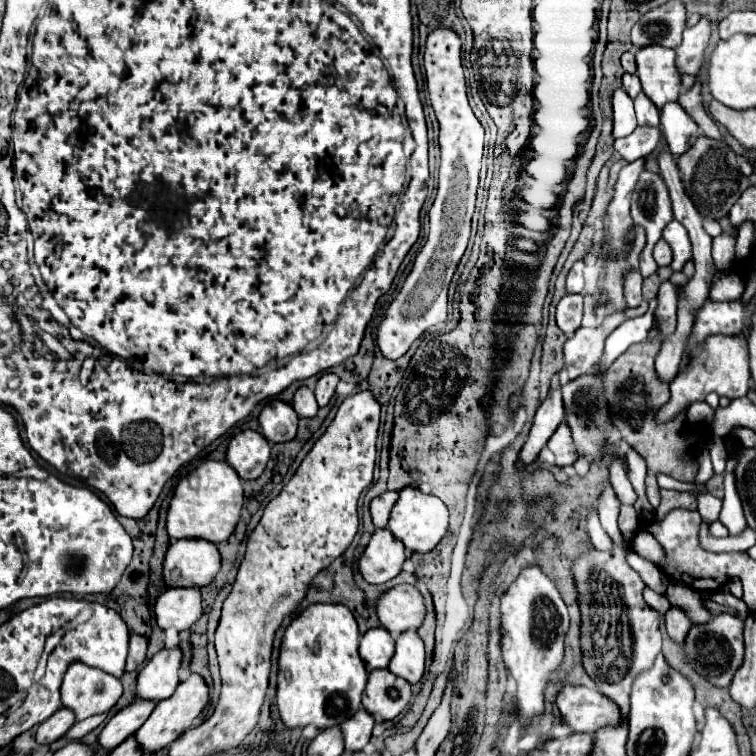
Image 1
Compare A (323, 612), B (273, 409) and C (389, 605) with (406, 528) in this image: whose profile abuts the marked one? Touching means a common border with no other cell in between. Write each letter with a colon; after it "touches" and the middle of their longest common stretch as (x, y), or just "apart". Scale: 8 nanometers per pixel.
A: apart
B: apart
C: apart

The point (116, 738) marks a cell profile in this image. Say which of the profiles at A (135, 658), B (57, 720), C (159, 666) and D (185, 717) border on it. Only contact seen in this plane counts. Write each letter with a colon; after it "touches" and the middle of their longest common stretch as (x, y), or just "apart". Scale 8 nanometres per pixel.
A: apart
B: apart
C: touches (147, 699)
D: touches (146, 720)

